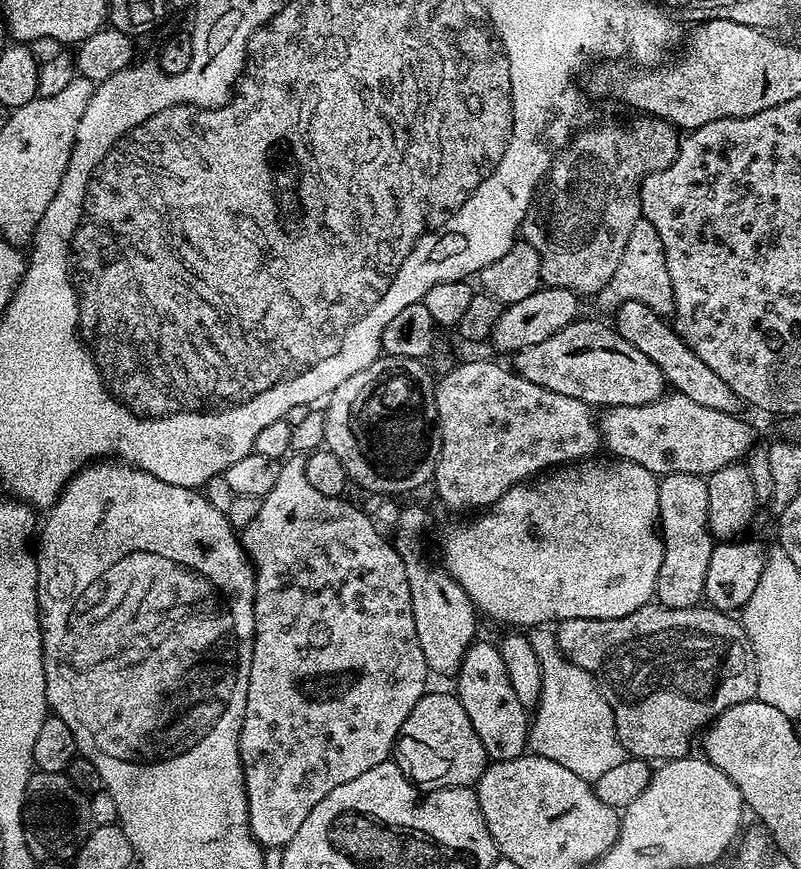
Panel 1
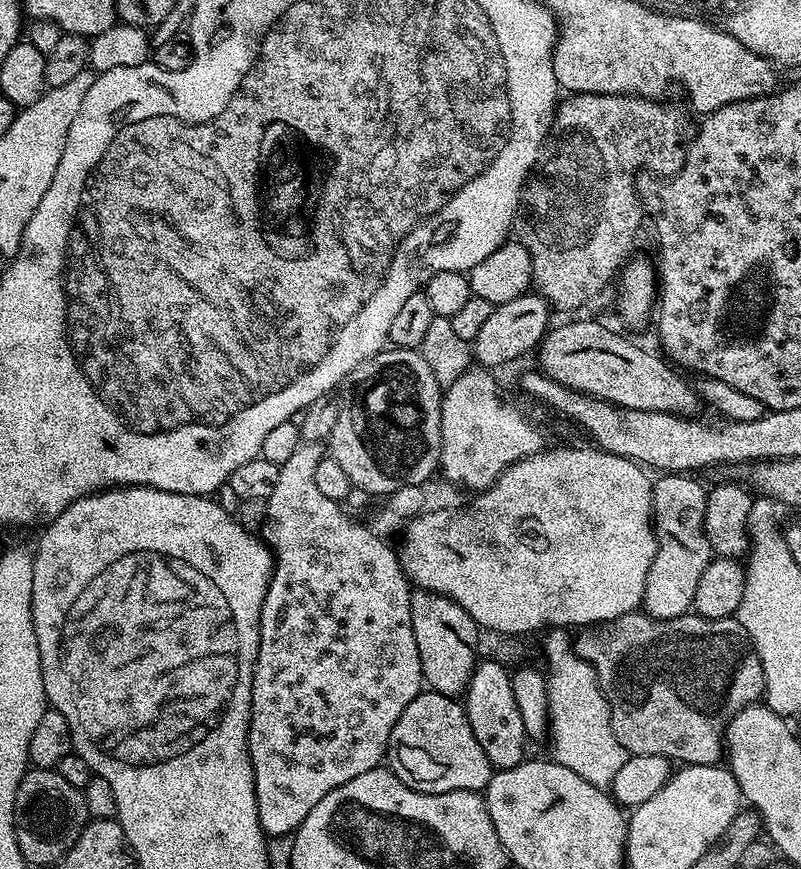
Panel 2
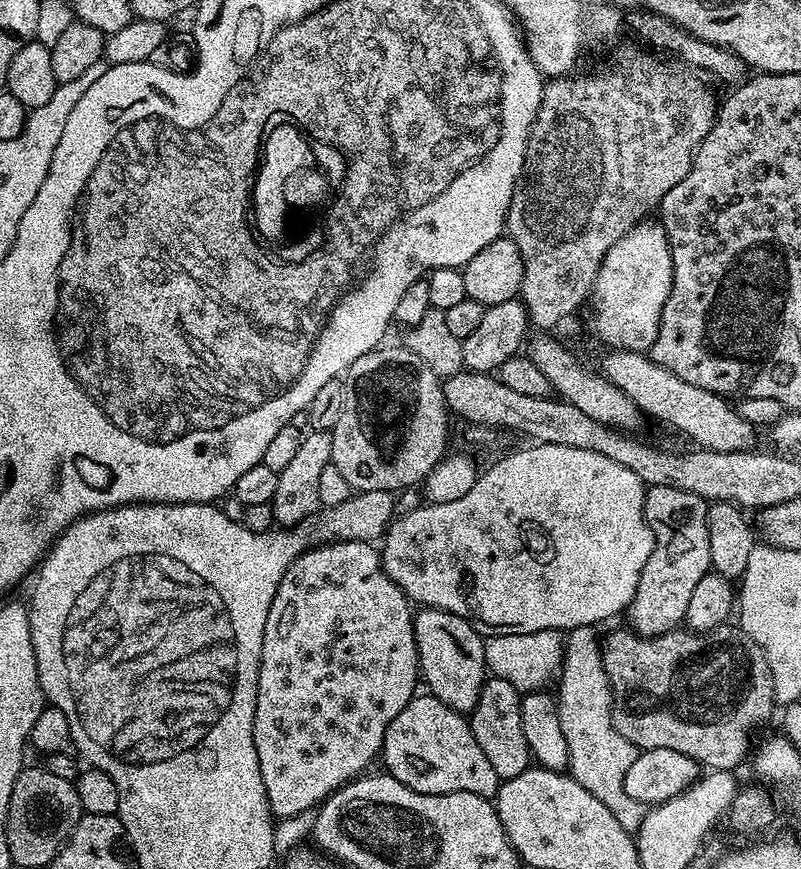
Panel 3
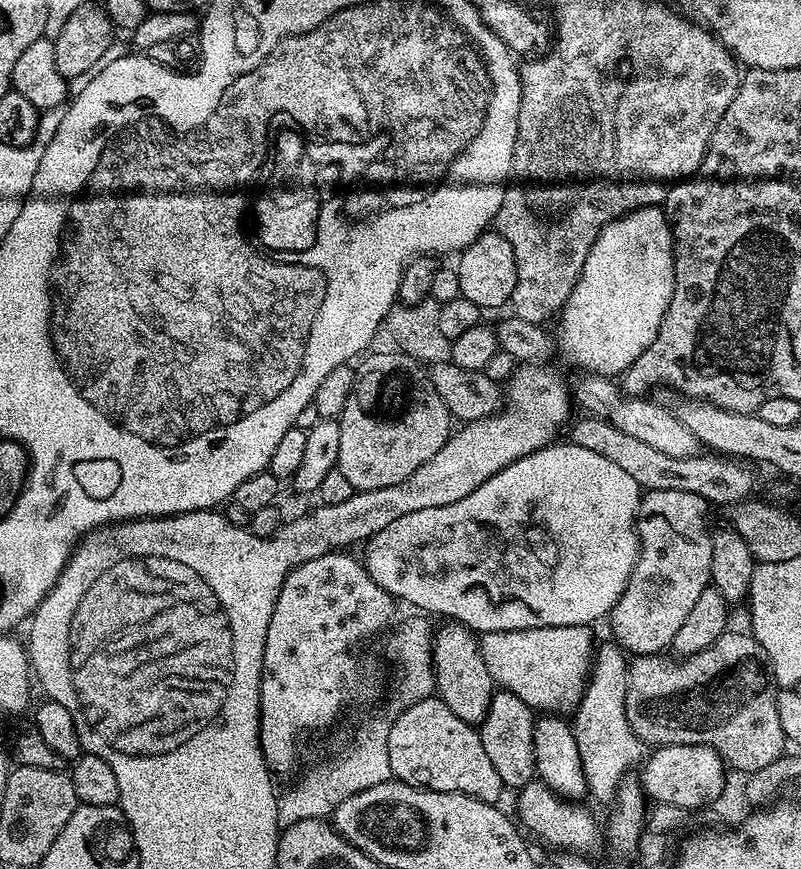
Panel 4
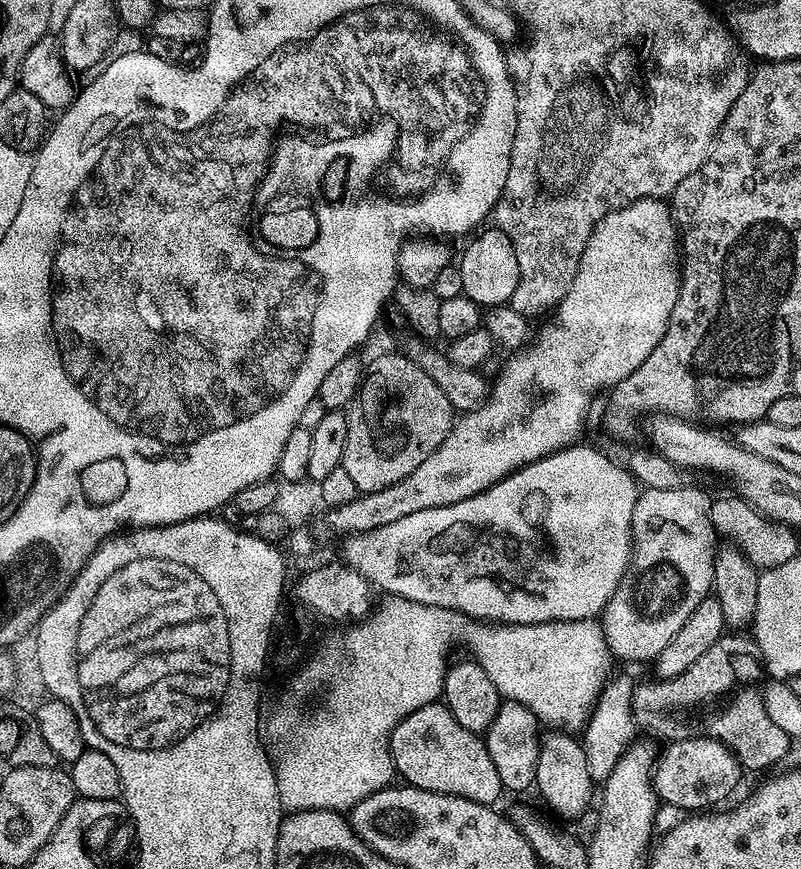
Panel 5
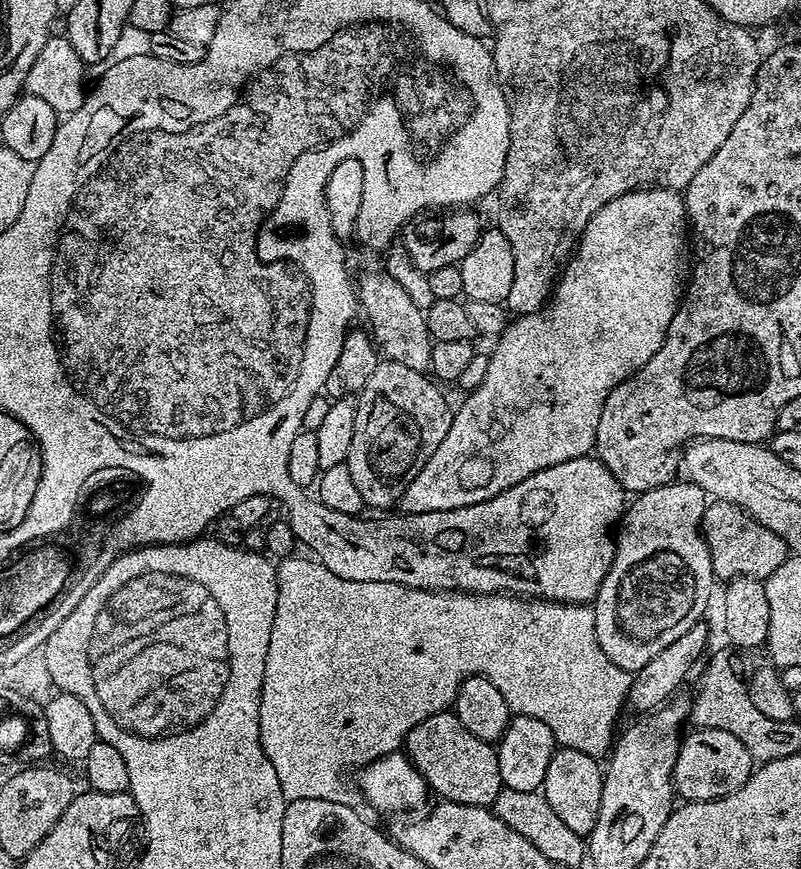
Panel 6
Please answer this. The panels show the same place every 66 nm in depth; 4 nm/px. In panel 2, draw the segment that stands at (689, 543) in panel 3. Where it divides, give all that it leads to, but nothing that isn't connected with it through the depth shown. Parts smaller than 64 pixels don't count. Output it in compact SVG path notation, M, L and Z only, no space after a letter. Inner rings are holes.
M660 474L655 477L652 485L652 523L656 529L656 553L650 574L646 574L642 608L655 620L678 618L692 612L694 590L698 590L702 570L706 570L706 566L714 558L712 547L704 533L708 492L695 478L697 477L692 474Z

